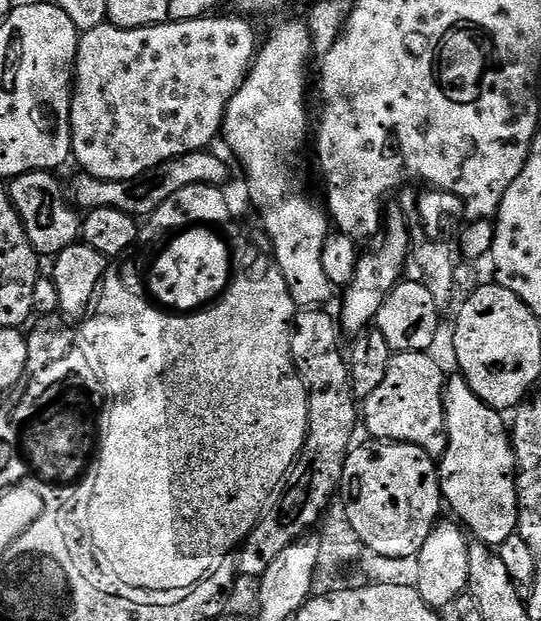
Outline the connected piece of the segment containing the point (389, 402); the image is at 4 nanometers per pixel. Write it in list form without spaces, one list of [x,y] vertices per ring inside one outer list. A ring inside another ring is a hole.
[[[399,353],[389,364],[387,379],[363,403],[363,429],[378,441],[402,441],[423,447],[427,455],[440,459],[447,447],[443,395],[447,373],[429,353]]]

